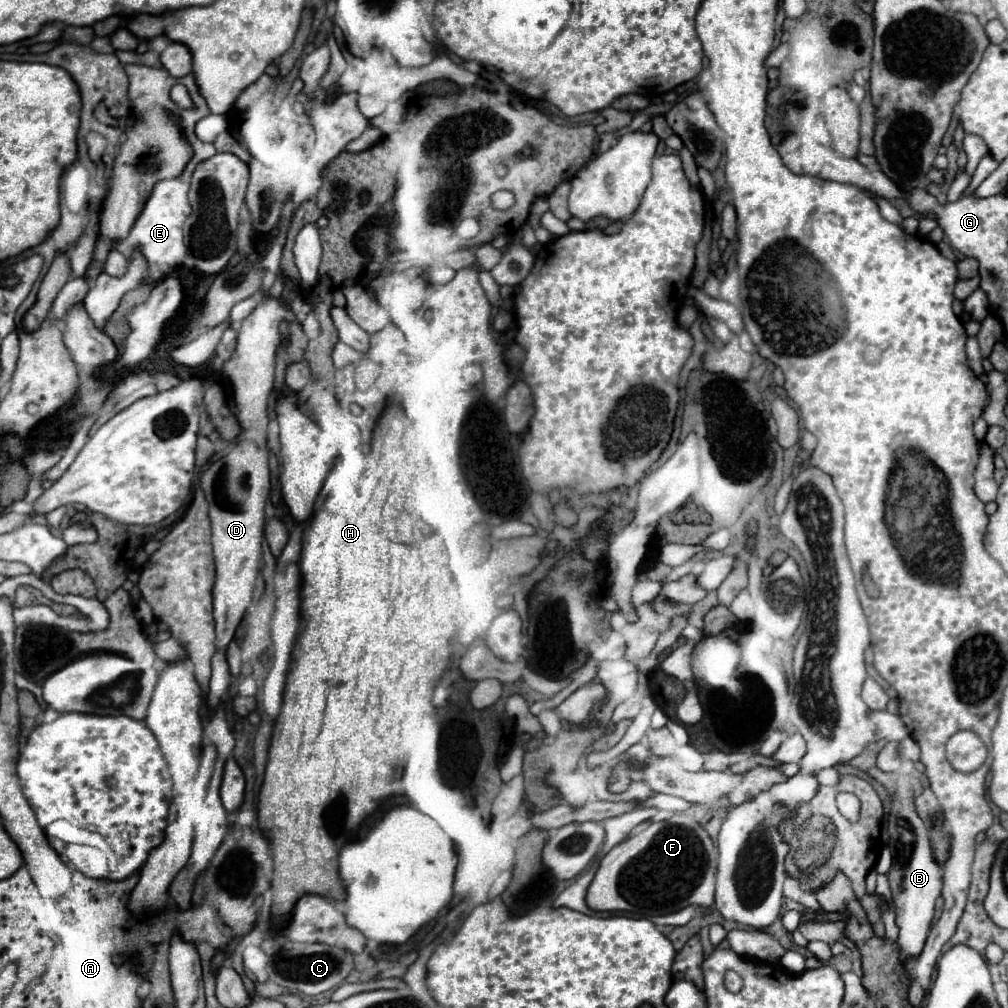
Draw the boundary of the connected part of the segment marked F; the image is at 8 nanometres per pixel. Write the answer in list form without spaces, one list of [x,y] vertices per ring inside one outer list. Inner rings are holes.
[[[680,815],[676,825],[670,821],[650,823],[644,831],[630,835],[628,841],[616,845],[610,853],[606,853],[598,865],[598,871],[588,887],[586,905],[592,911],[624,911],[636,917],[656,917],[680,911],[688,905],[698,907],[712,907],[714,903],[714,881],[716,881],[716,865],[718,865],[718,851],[710,835],[704,827],[688,815]]]

